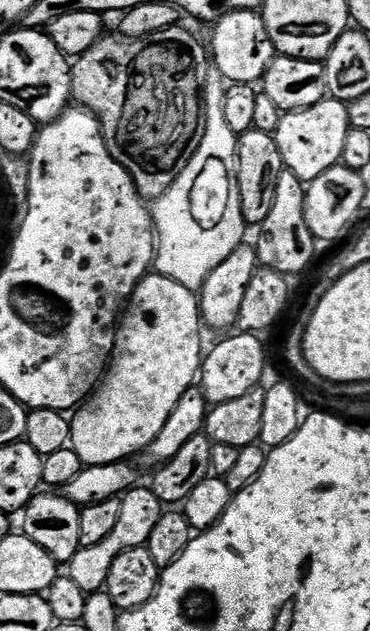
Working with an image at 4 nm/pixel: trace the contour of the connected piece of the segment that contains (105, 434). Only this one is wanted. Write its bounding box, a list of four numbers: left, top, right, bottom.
[69,274,203,467]

